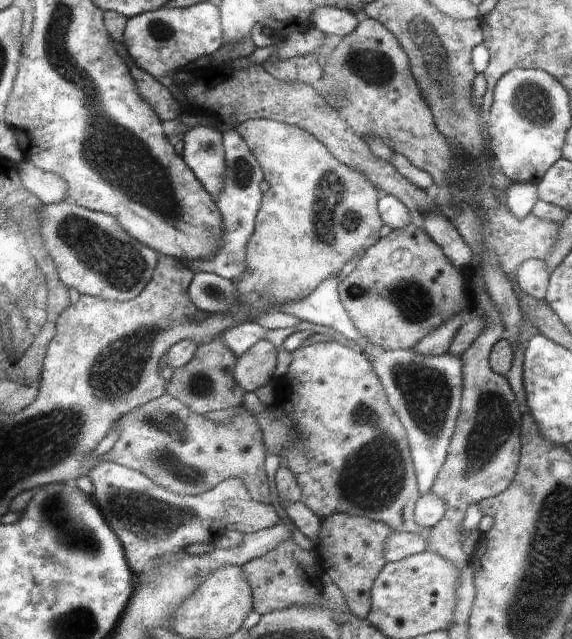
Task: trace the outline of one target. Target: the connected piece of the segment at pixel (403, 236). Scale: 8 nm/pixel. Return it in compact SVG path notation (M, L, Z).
M410 224L403 230L392 230L385 238L380 237L376 245L368 247L355 269L339 283L338 291L340 301L359 334L381 350L414 348L424 336L448 324L466 307L464 279L460 271L444 249L416 224Z

